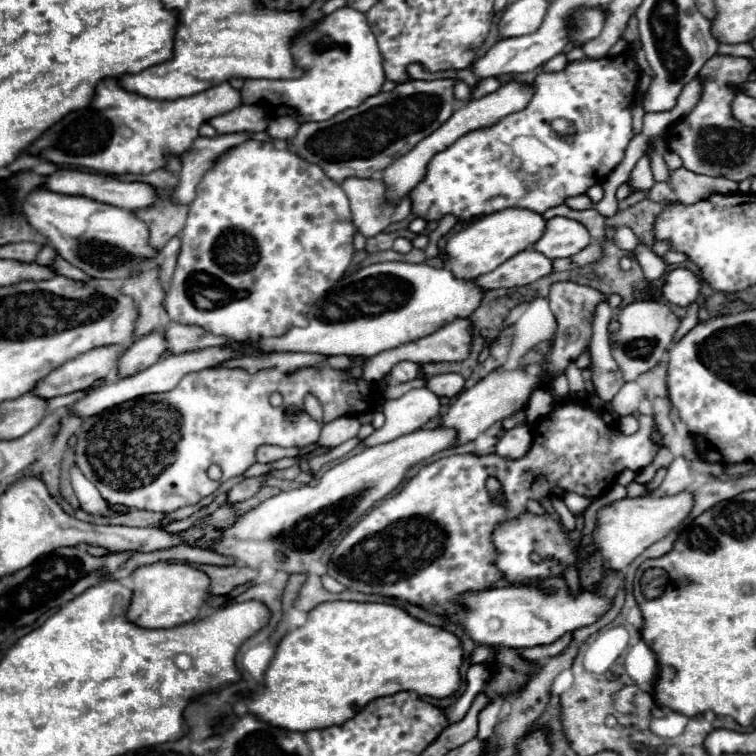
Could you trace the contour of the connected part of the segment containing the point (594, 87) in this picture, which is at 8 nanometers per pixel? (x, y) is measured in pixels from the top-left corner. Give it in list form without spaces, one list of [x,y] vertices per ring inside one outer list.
[[[631,52],[613,58],[567,64],[561,72],[541,72],[535,78],[535,94],[529,104],[499,120],[491,128],[481,128],[465,134],[453,146],[433,156],[427,176],[417,184],[409,198],[413,200],[413,214],[425,220],[441,220],[445,214],[455,214],[459,220],[493,214],[505,208],[527,208],[537,214],[559,206],[569,196],[585,194],[593,184],[601,184],[623,160],[623,152],[633,138],[631,128],[631,94],[639,80],[639,66]]]

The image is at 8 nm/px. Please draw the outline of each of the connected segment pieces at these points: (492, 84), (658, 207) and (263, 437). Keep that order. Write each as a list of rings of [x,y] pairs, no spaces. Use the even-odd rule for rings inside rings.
[[[485,78],[485,80],[479,80],[479,86],[473,88],[473,98],[483,98],[485,94],[489,92],[495,92],[501,88],[501,82],[497,78]]]
[[[645,198],[645,200],[637,202],[635,206],[623,210],[623,212],[617,212],[615,216],[607,218],[607,220],[605,220],[605,226],[607,226],[607,228],[629,226],[639,240],[643,240],[647,246],[651,246],[651,244],[653,244],[651,226],[653,226],[657,214],[659,214],[663,208],[665,208],[663,204]]]
[[[355,358],[355,366],[351,370],[351,374],[357,378],[355,384],[347,382],[349,374],[341,374],[339,370],[333,370],[329,366],[319,370],[315,368],[297,370],[293,376],[281,374],[277,370],[261,370],[257,372],[257,376],[251,376],[239,368],[233,368],[233,370],[209,368],[201,372],[191,372],[185,378],[181,378],[181,382],[169,392],[141,396],[135,400],[123,402],[121,406],[103,410],[101,414],[85,418],[81,428],[77,430],[75,464],[97,486],[97,490],[109,504],[119,504],[119,506],[137,508],[137,510],[151,510],[151,512],[173,512],[177,508],[197,504],[201,498],[211,496],[223,482],[227,482],[229,478],[241,476],[251,464],[255,464],[255,450],[259,446],[275,444],[283,448],[291,448],[291,446],[301,448],[319,440],[323,424],[345,414],[361,414],[373,408],[375,402],[371,396],[371,384],[359,378],[361,360],[363,358]],[[299,380],[315,380],[315,382],[309,382],[309,386],[313,388],[311,392],[323,404],[321,422],[313,420],[303,410],[303,396],[309,392],[309,388],[301,388],[293,392]],[[273,392],[281,392],[283,396],[287,396],[283,406],[269,404],[269,396]],[[211,464],[221,466],[221,472],[223,472],[221,480],[211,480],[207,476],[207,470]]]

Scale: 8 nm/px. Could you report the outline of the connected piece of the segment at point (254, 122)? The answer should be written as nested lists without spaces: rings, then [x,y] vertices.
[[[241,104],[231,112],[219,114],[209,120],[209,124],[219,132],[219,134],[233,134],[233,132],[261,132],[267,128],[267,114],[261,106],[247,106]]]

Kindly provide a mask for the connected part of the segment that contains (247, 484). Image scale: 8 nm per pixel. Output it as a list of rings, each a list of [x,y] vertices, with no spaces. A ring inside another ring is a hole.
[[[243,478],[241,482],[237,482],[237,484],[229,490],[227,502],[239,504],[239,502],[251,498],[261,486],[263,486],[263,478]]]

